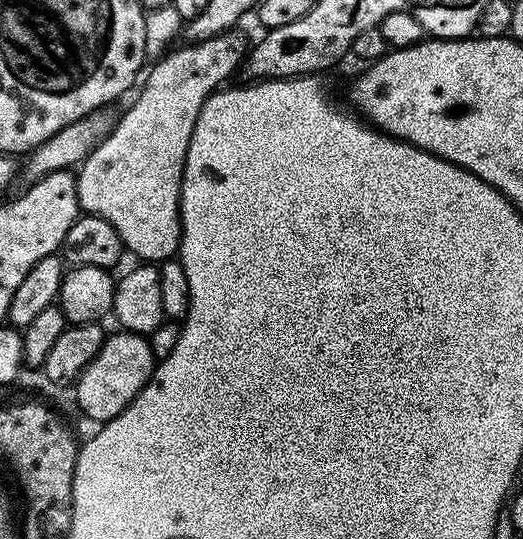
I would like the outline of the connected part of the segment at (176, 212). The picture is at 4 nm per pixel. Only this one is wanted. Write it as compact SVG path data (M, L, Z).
M238 29L221 31L210 39L200 39L186 45L190 47L175 46L167 50L166 54L155 62L158 64L150 72L145 72L140 83L142 92L135 97L134 104L86 156L80 167L82 172L77 172L81 210L109 221L116 233L120 233L123 248L129 254L131 251L132 254L139 255L142 258L139 260L147 264L161 265L179 254L182 245L182 174L186 168L188 145L192 141L194 126L206 98L219 90L237 67L239 70L243 66L248 54L248 42L246 43L240 32Z

